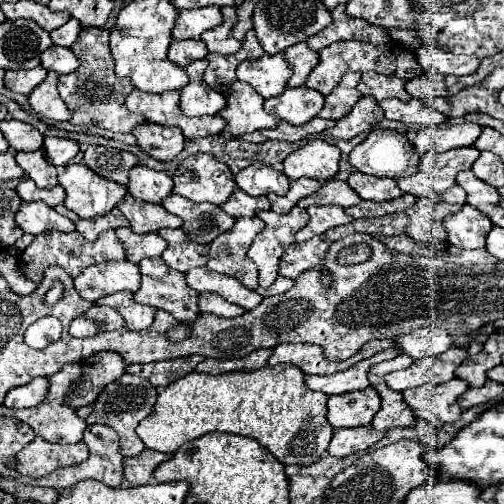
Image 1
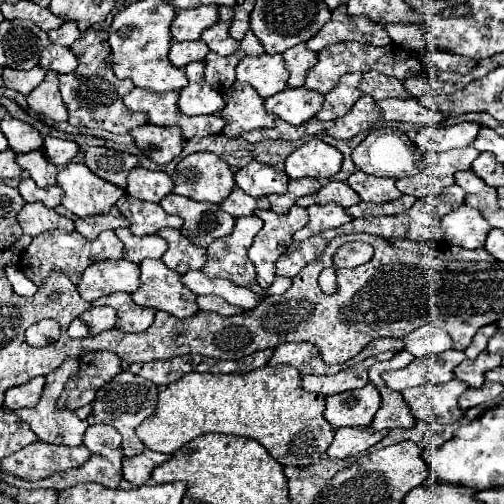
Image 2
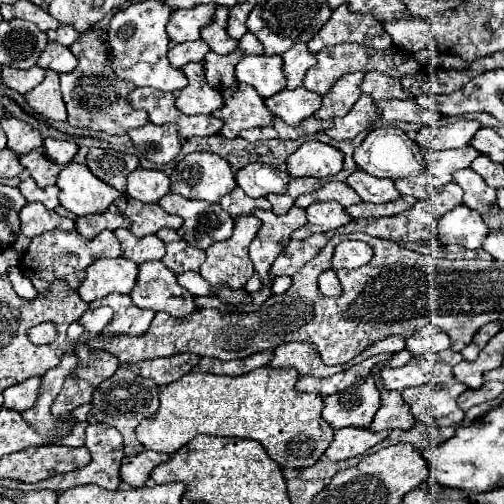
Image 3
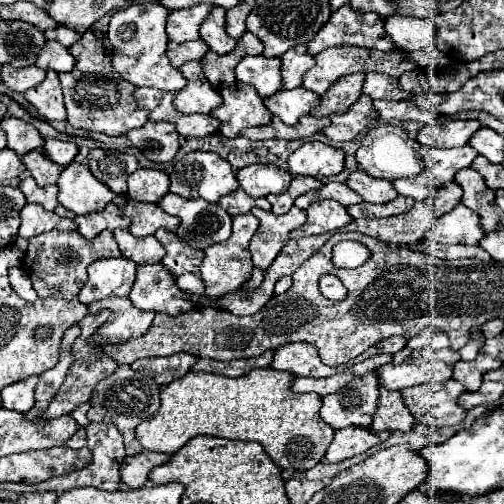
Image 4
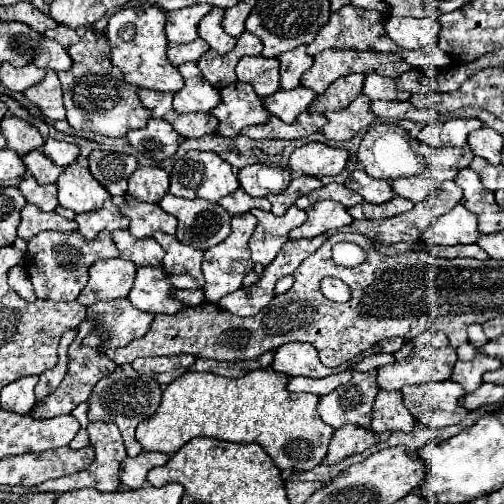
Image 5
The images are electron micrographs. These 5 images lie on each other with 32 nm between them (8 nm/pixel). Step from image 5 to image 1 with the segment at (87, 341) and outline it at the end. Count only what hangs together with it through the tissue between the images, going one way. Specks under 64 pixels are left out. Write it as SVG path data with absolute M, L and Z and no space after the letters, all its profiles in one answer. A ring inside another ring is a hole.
M116 292L112 296L104 296L94 304L106 304L106 306L114 306L118 310L118 314L124 318L126 322L126 330L144 330L154 322L154 314L156 308L152 306L144 306L138 304L132 298L132 292Z

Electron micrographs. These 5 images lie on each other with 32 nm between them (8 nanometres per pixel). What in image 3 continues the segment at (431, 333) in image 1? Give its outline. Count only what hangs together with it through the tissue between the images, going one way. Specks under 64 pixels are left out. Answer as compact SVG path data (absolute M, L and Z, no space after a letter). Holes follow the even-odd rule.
M428 324L406 340L406 348L412 354L422 354L422 352L428 352L428 350L430 352L440 352L440 350L450 348L450 338L444 330Z

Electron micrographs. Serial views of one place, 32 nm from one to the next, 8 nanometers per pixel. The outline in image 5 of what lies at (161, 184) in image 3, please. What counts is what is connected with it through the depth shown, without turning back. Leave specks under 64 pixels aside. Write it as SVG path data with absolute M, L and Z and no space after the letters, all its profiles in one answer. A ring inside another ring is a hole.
M140 166L128 178L128 194L142 202L158 202L168 192L168 172L156 166Z

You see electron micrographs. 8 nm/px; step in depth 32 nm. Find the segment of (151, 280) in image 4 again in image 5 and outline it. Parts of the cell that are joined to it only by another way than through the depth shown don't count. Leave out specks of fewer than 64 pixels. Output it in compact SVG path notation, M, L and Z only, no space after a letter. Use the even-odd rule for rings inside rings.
M160 266L138 268L128 300L142 312L176 314L186 304L172 298L172 286L166 282L166 272Z

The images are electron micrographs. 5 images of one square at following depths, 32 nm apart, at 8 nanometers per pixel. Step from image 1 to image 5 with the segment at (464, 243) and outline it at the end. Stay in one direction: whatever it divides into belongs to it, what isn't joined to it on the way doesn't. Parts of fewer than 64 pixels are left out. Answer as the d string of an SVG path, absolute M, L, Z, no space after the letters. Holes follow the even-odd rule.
M456 204L448 214L436 218L422 234L422 242L430 244L474 244L480 238L476 214L468 212L462 204Z

